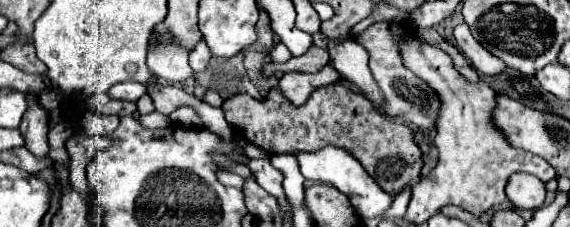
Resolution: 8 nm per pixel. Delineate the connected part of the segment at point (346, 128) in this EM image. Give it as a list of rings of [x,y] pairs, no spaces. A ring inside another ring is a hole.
[[[333,83],[333,85],[327,85],[327,87],[317,87],[311,93],[311,97],[307,99],[307,103],[301,105],[301,107],[291,105],[291,101],[287,101],[287,97],[283,97],[281,89],[273,87],[263,101],[253,99],[251,95],[233,95],[233,97],[225,99],[223,111],[225,111],[227,123],[235,131],[239,129],[239,133],[245,141],[261,147],[263,151],[267,151],[271,155],[273,153],[295,153],[295,151],[317,151],[317,149],[323,149],[327,145],[345,149],[349,153],[353,153],[353,157],[363,163],[365,171],[391,195],[399,193],[407,183],[417,181],[419,171],[423,167],[423,163],[421,163],[423,153],[417,147],[417,143],[413,141],[411,129],[407,125],[399,125],[399,123],[389,121],[387,117],[383,117],[373,107],[373,103],[363,93],[355,93],[355,91],[347,89],[345,85],[341,85],[341,83]]]

